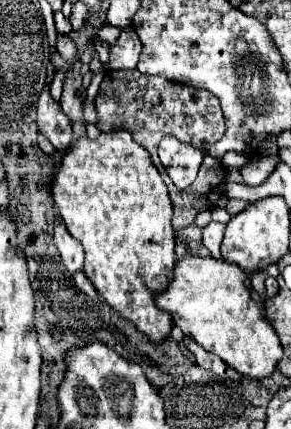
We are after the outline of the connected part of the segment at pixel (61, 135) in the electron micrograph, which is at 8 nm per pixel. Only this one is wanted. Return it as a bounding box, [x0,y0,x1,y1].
[37,65,71,151]

